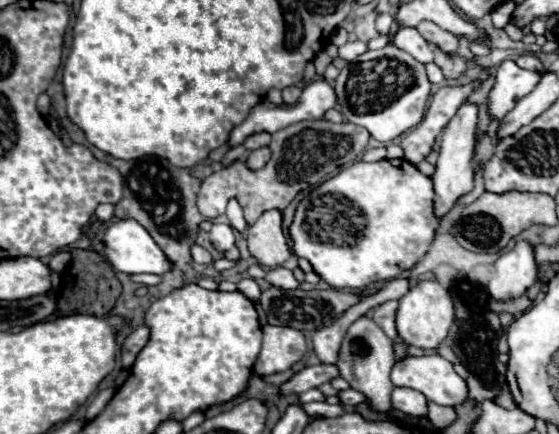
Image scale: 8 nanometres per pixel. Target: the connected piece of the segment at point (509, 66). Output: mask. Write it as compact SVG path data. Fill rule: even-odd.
M507 59L499 65L499 73L495 75L495 85L489 91L489 117L501 121L513 107L515 99L525 97L533 91L533 87L539 83L541 75L529 69L517 67L515 61Z

